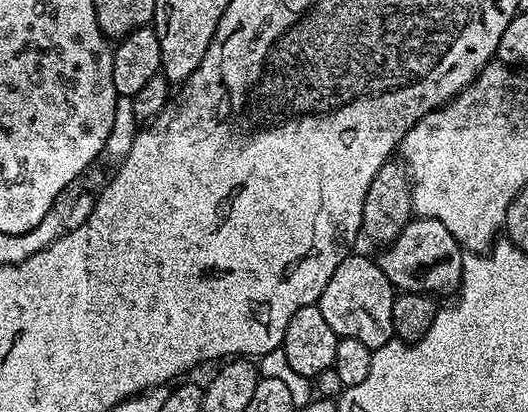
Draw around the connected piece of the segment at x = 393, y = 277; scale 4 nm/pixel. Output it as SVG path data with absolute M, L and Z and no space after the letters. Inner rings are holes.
M410 218L409 223L384 248L376 260L383 269L387 281L398 292L410 291L416 295L452 296L460 288L463 273L463 248L455 241L453 234L443 225L443 221L434 219Z

